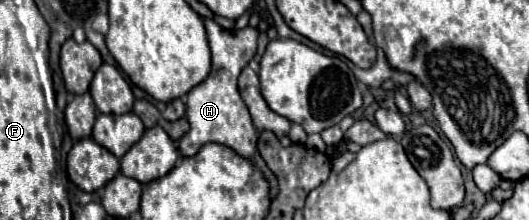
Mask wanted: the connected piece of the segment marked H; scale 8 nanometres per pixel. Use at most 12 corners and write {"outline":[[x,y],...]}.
{"outline":[[205,19],[209,77],[189,91],[179,153],[221,143],[253,161],[257,129],[237,79],[257,29]]}

